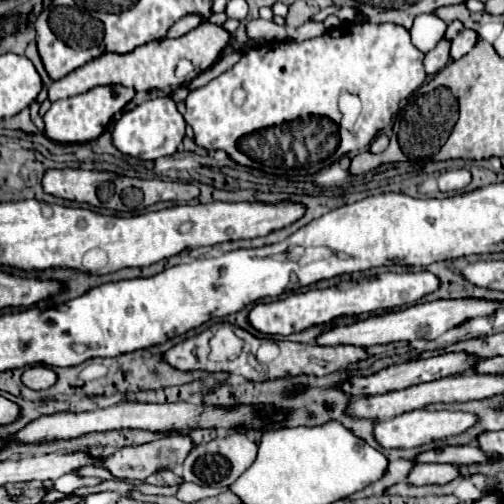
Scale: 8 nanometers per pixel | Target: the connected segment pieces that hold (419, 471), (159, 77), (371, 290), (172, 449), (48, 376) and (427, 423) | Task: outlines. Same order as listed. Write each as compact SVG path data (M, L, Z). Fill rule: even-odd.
M417 463L405 483L409 485L447 485L451 481L455 481L457 477L461 475L459 467L457 465L451 465L451 463L443 463L443 465L431 465L431 463Z
M201 23L199 27L195 27L193 31L189 31L187 35L181 35L177 39L165 37L165 39L149 41L145 45L135 47L129 53L105 53L105 55L85 63L83 67L71 71L63 79L55 81L49 87L49 101L73 97L73 95L91 91L93 87L99 87L99 85L123 85L123 87L129 87L135 91L171 89L177 83L173 71L175 71L175 65L179 59L189 59L195 67L195 73L201 73L217 61L219 53L227 47L227 43L229 43L229 33L223 27L211 25L211 23Z
M429 271L419 273L383 273L371 279L361 281L341 281L335 287L319 289L319 291L307 291L307 293L295 293L289 295L283 301L275 303L257 303L251 313L249 321L251 325L267 335L291 335L305 331L315 325L323 325L333 321L335 317L351 317L359 313L373 313L377 309L395 309L395 307L409 307L417 303L421 297L437 291L441 285L439 277L435 277Z
M165 437L139 447L123 447L117 453L105 457L103 465L117 479L143 481L159 469L173 469L181 465L191 447L193 445L189 437Z
M33 365L33 367L27 367L21 375L21 381L29 387L29 389L49 389L55 381L57 381L57 375L53 369L49 367L43 367L43 365Z
M415 409L401 413L393 419L383 419L375 421L373 425L373 437L375 441L385 447L385 449L409 449L409 447L419 447L425 443L431 443L435 439L445 439L457 433L467 431L473 423L477 421L475 415L471 413L461 413L461 411L427 411L427 409Z

